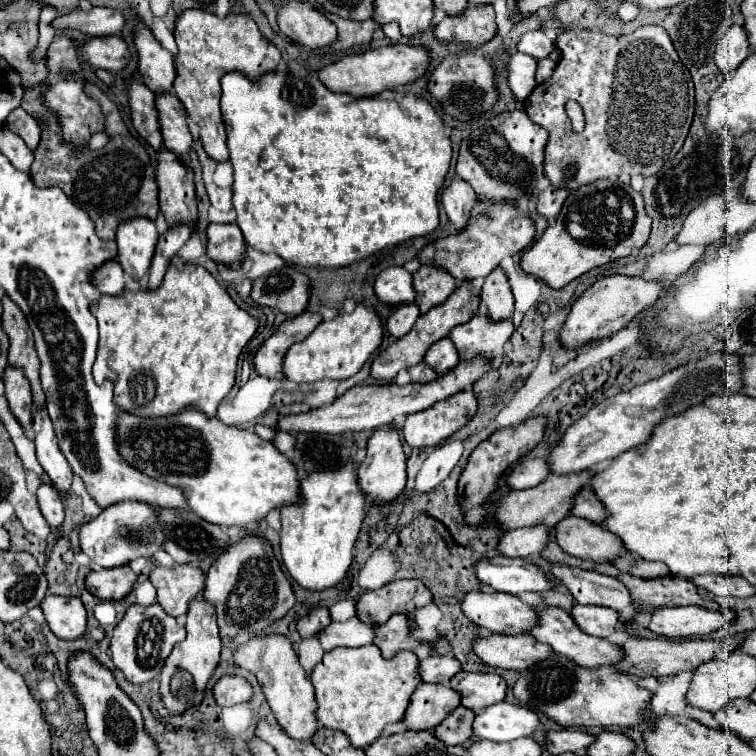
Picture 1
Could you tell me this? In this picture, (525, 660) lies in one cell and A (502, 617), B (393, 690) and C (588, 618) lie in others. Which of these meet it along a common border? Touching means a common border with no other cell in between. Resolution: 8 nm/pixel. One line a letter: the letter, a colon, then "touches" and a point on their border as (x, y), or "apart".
A: touches (511, 634)
B: apart
C: apart

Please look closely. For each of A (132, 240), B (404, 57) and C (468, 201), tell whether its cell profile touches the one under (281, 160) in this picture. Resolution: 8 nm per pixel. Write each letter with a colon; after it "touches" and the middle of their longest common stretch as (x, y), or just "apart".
A: apart
B: touches (341, 92)
C: touches (439, 195)

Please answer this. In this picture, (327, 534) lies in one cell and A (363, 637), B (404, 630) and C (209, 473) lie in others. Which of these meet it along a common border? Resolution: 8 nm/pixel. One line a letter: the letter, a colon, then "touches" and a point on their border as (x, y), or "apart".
A: apart
B: apart
C: touches (295, 503)

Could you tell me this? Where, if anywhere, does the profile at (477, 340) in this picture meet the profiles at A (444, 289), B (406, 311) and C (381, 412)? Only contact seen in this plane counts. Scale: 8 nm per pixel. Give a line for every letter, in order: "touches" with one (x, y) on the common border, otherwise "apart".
A: apart
B: apart
C: touches (476, 360)

